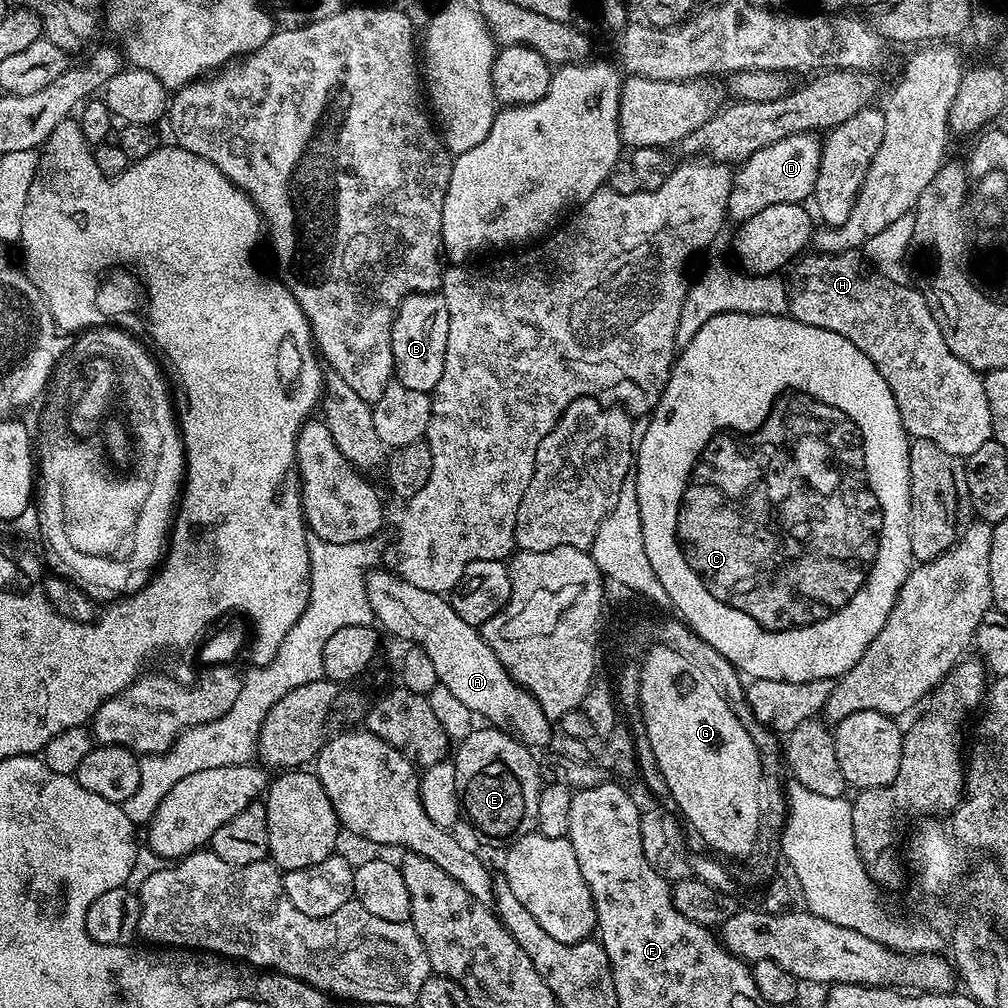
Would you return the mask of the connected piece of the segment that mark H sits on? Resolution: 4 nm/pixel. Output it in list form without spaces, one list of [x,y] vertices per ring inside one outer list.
[[[856,250],[813,255],[797,259],[791,269],[788,312],[792,319],[806,322],[806,326],[818,326],[842,334],[842,338],[854,342],[854,346],[874,362],[878,374],[886,378],[894,394],[902,426],[909,437],[934,442],[942,446],[942,450],[961,458],[974,454],[974,450],[993,439],[990,402],[986,402],[983,375],[966,366],[966,362],[958,359],[954,350],[946,346],[946,338],[942,338],[942,330],[938,330],[938,322],[934,322],[934,314],[930,314],[923,291],[912,284],[899,285],[888,281]]]

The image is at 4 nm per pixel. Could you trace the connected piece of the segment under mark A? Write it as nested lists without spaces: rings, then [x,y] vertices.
[[[372,570],[365,575],[366,598],[370,602],[370,610],[375,623],[381,629],[385,628],[392,636],[397,636],[400,640],[409,640],[409,645],[420,648],[426,652],[434,665],[438,682],[458,698],[459,702],[472,711],[473,717],[482,719],[491,727],[501,729],[513,736],[522,744],[527,744],[529,749],[537,750],[543,744],[548,744],[552,740],[552,728],[554,732],[553,721],[538,706],[538,702],[530,695],[525,688],[513,680],[510,673],[504,669],[502,662],[498,662],[498,654],[490,650],[490,646],[484,641],[480,628],[470,626],[454,614],[451,599],[445,598],[441,593],[431,592],[430,590],[418,590],[410,582],[406,582],[395,571],[380,572],[381,570]]]

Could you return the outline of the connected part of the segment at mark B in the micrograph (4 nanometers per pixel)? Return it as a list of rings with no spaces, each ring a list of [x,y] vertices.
[[[436,290],[411,292],[400,303],[396,320],[392,323],[392,353],[394,354],[394,376],[399,384],[409,390],[422,390],[429,394],[435,392],[438,378],[442,378],[446,358],[446,334],[450,334],[450,310],[446,310],[446,298]]]

